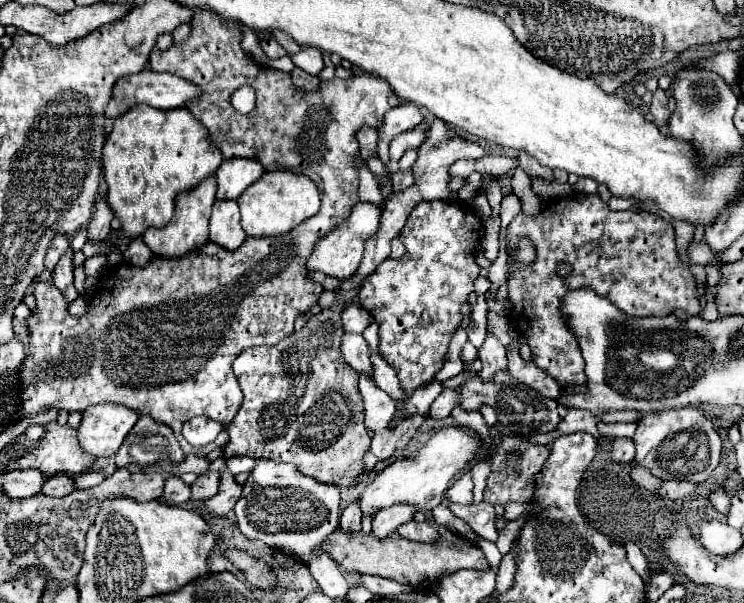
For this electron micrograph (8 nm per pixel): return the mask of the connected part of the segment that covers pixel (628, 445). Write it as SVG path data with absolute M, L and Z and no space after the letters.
M616 438L612 442L612 460L620 464L630 464L634 460L634 444L630 438Z

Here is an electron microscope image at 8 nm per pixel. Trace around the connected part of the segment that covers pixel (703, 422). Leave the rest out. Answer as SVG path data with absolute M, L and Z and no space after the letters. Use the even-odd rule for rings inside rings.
M694 406L644 414L632 440L636 444L636 464L660 476L660 480L706 482L716 470L722 452L722 438L712 420Z

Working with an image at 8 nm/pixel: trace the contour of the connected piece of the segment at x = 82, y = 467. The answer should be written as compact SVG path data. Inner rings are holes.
M50 422L46 424L46 436L40 440L40 446L18 462L10 462L8 470L38 468L48 476L52 476L54 472L80 474L92 468L94 462L96 458L90 458L90 454L80 448L74 428Z

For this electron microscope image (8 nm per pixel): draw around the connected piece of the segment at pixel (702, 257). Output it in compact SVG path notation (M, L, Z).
M692 240L688 246L688 258L694 264L706 264L710 262L710 250L702 240Z

